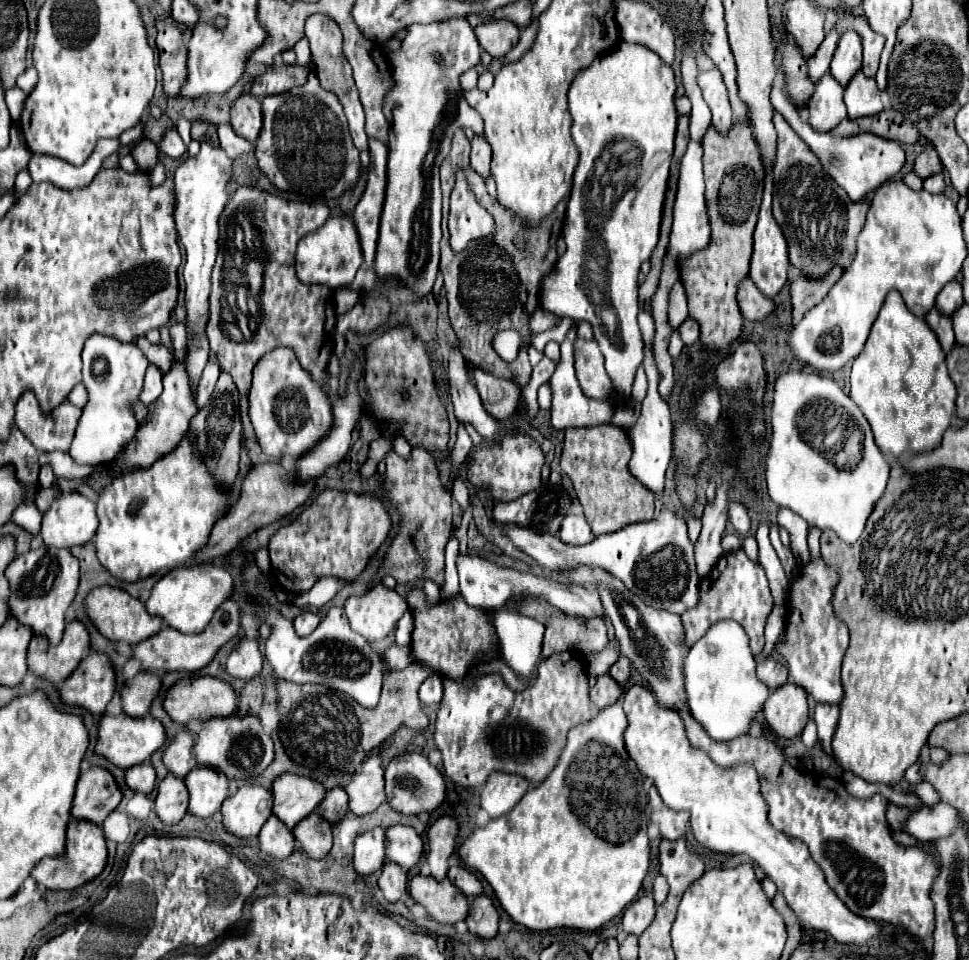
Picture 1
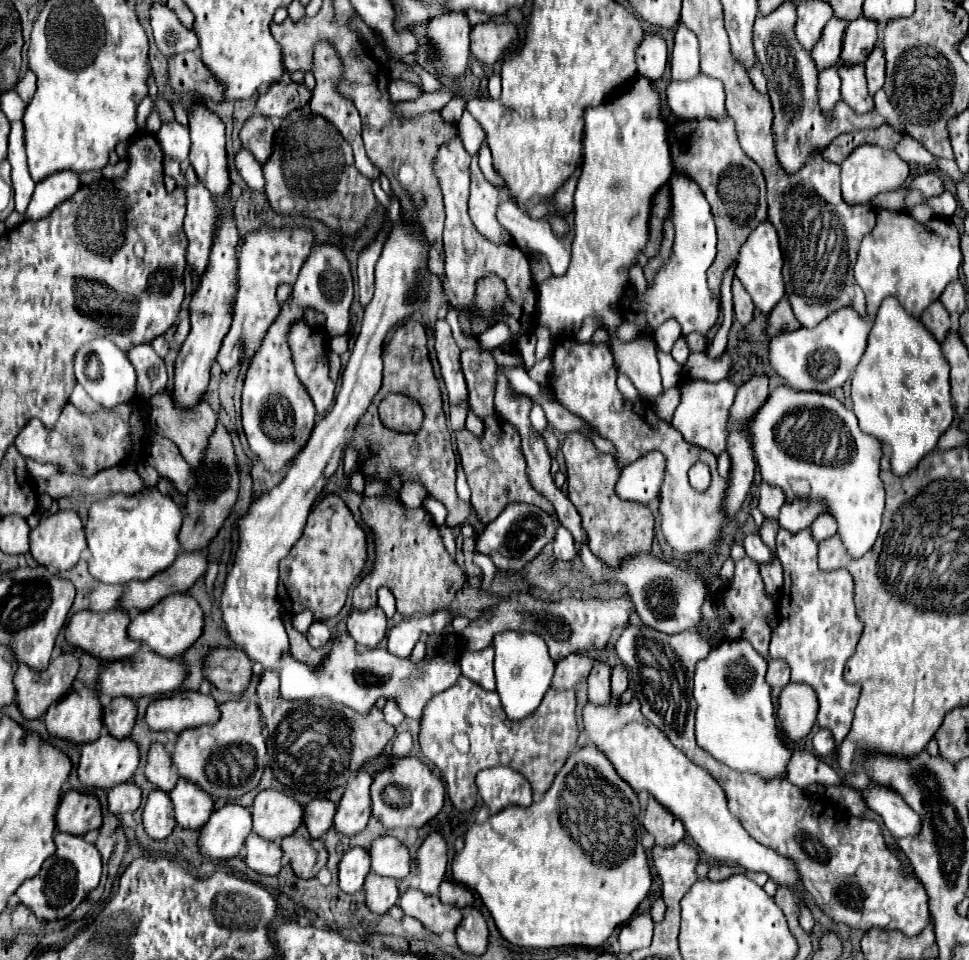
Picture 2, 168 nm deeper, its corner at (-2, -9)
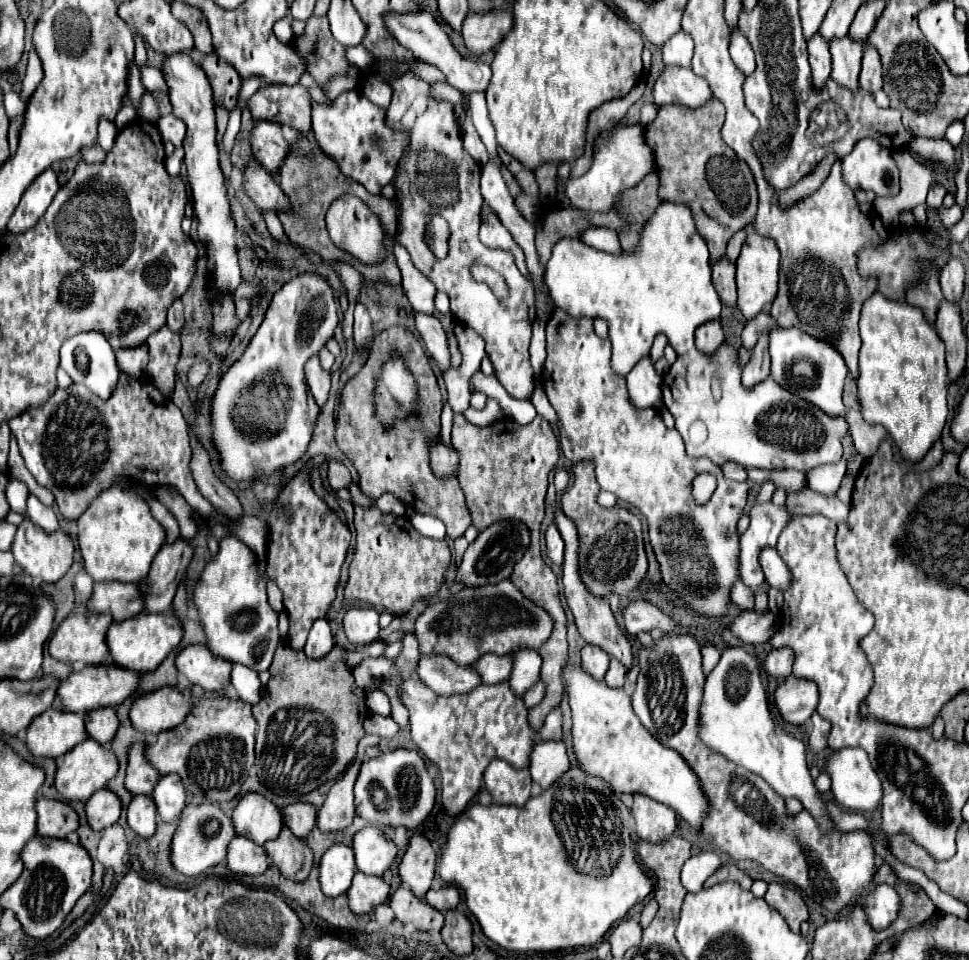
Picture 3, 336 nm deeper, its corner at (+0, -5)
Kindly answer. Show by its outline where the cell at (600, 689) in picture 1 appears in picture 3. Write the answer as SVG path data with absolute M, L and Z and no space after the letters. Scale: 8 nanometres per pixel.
M586 644L582 648L582 670L586 670L586 674L590 674L594 680L604 680L606 672L608 672L608 664L610 664L610 656L592 644Z

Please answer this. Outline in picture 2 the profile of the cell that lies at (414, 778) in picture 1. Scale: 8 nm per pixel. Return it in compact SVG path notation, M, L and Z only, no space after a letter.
M408 754L374 776L370 796L372 816L378 818L378 822L382 822L386 828L422 828L442 810L444 784L418 756Z

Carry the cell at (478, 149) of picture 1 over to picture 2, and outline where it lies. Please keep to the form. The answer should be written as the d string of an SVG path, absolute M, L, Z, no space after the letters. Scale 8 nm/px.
M472 158L472 186L468 200L468 214L476 230L494 244L510 244L512 236L498 224L496 208L500 204L500 192L484 178L478 168L478 158Z

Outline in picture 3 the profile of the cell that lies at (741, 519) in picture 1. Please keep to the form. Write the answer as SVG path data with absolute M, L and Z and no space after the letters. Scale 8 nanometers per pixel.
M770 546L762 548L760 554L758 554L758 558L760 558L762 572L764 572L764 576L766 576L766 582L768 582L772 588L784 592L786 586L790 584L790 570L786 568L786 564L782 562L782 558L778 556L776 548L770 548Z

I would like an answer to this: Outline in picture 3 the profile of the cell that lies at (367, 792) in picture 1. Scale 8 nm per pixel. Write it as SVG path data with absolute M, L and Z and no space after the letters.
M352 764L330 788L326 802L322 804L316 826L322 832L340 832L348 828L356 816L356 806L354 806L354 782L358 778L360 764Z

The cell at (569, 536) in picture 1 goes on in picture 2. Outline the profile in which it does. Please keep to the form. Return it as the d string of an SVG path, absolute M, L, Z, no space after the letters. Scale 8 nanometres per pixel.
M560 526L556 530L556 536L554 536L554 556L556 556L556 560L562 560L562 562L572 562L572 558L576 556L572 534L564 526Z

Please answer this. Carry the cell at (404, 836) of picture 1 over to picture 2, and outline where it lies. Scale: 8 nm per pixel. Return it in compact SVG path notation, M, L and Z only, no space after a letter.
M380 836L376 838L370 848L370 860L372 860L372 872L378 876L388 876L394 880L406 878L410 872L410 854L408 848L396 840L394 836Z

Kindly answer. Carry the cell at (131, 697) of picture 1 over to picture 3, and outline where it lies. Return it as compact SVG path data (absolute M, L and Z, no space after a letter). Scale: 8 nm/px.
M96 708L94 712L88 712L84 720L88 736L98 740L100 744L110 744L120 728L116 708Z

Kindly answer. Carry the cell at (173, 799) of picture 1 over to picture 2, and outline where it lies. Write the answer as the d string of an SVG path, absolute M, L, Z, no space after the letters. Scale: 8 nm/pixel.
M152 790L148 794L144 810L142 810L142 824L144 824L146 834L154 840L164 840L166 836L172 834L176 820L174 820L172 804L166 792Z

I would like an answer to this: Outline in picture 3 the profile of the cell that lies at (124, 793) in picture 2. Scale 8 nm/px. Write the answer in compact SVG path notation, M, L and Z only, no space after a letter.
M108 788L94 792L94 796L90 796L90 802L86 802L88 822L94 830L102 830L116 824L120 812L122 812L122 800Z

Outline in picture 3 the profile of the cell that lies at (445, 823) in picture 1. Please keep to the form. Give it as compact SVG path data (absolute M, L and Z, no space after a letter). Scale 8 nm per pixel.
M414 834L406 854L402 856L398 872L402 884L408 884L418 898L424 898L436 872L436 850L432 848L432 842L422 834Z

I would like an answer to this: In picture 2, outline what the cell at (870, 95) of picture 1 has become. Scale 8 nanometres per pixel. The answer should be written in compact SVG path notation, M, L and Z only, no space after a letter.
M838 64L838 74L842 80L842 100L858 114L874 108L874 100L866 90L864 64Z

